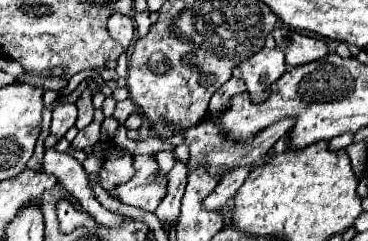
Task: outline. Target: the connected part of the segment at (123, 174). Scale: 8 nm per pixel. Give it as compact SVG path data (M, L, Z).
M120 149L120 151L122 151L120 157L114 157L114 155L106 157L106 159L102 161L102 167L100 167L98 175L96 175L98 183L102 185L102 189L104 189L110 197L116 197L116 195L114 195L114 189L116 189L118 185L122 185L122 183L126 183L130 177L134 177L134 167L132 167L132 159L134 159L134 157L132 157L128 151L124 151L124 149Z

